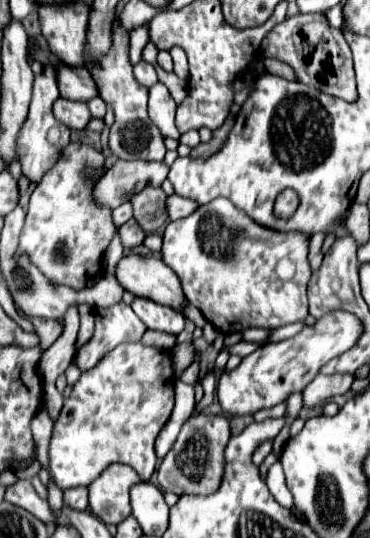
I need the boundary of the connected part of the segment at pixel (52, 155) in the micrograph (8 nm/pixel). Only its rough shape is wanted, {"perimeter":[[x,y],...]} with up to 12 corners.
{"perimeter":[[57,65],[35,75],[29,117],[17,139],[27,179],[53,167],[71,129],[57,121]]}

